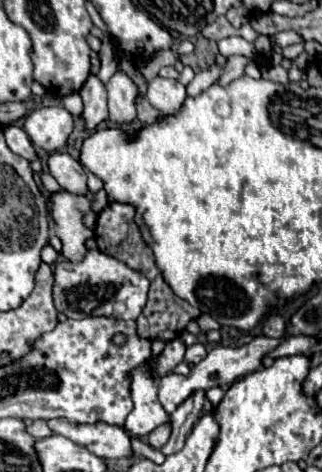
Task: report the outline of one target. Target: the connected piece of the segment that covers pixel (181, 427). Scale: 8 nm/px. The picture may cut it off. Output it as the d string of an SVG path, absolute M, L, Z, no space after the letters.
M194 391L174 413L172 413L172 435L168 439L168 443L160 449L164 455L172 455L178 453L184 447L186 435L188 431L194 427L194 423L200 417L202 411L202 403L206 399L206 391Z

